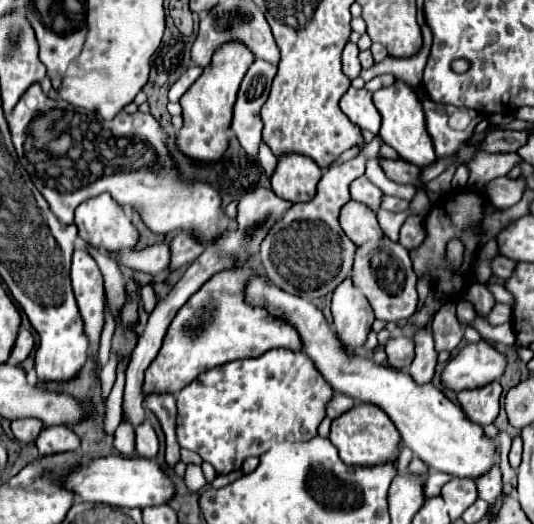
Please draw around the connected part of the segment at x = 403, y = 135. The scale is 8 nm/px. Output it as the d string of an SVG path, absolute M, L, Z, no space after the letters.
M397 79L397 83L393 83L393 87L383 87L381 91L375 91L373 93L373 103L383 117L383 125L381 125L379 135L383 137L383 141L387 145L395 147L397 153L405 161L409 161L413 165L419 165L419 167L427 167L437 159L437 155L433 151L431 137L429 137L427 127L425 127L425 113L423 113L421 101L419 101L417 93L411 89L411 85Z

